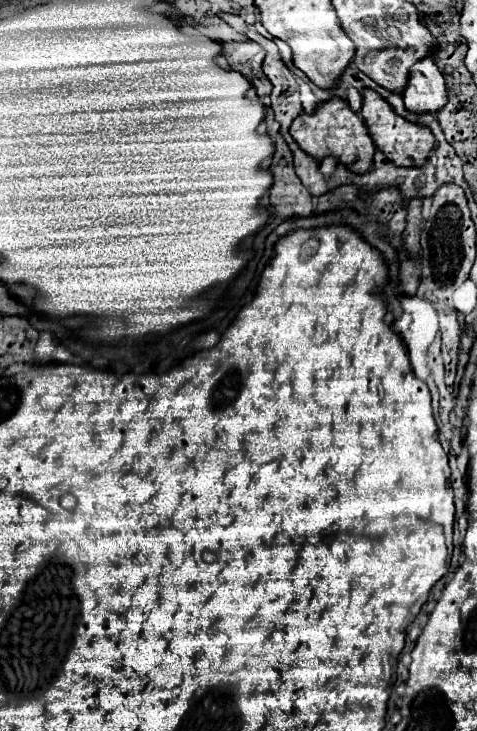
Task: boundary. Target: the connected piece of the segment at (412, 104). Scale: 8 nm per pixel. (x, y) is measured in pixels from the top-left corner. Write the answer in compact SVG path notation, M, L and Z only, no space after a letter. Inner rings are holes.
M433 56L419 60L411 68L409 84L403 94L405 108L415 114L435 114L447 104L445 78L433 62Z

